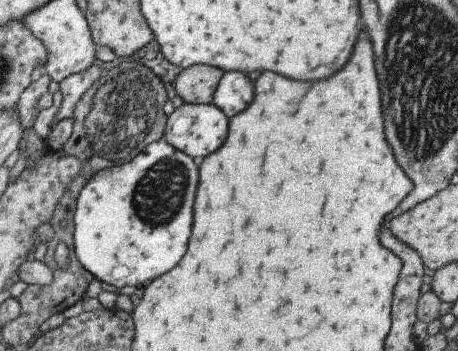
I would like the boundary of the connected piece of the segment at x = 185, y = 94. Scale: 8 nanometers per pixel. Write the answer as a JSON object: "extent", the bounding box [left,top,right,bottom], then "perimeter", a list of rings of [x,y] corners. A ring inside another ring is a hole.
{"extent":[173,65,222,104],"perimeter":[[[192,65],[180,70],[173,89],[184,104],[212,104],[212,93],[222,71],[208,65]]]}

